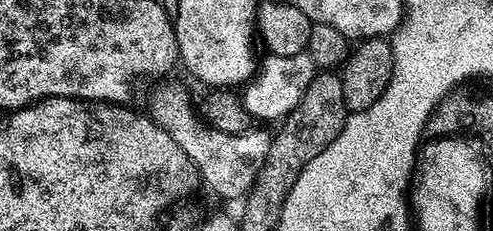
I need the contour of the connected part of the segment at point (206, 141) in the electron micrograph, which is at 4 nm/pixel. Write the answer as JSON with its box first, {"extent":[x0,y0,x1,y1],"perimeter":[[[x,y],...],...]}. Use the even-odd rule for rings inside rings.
{"extent":[149,84,271,201],"perimeter":[[[167,84],[160,92],[152,94],[149,115],[158,128],[165,130],[165,134],[185,150],[204,185],[207,183],[217,195],[227,200],[238,201],[246,197],[265,162],[265,154],[269,154],[271,136],[268,133],[248,130],[238,136],[208,126],[196,105],[195,108],[191,105],[190,94],[179,84]]]}

